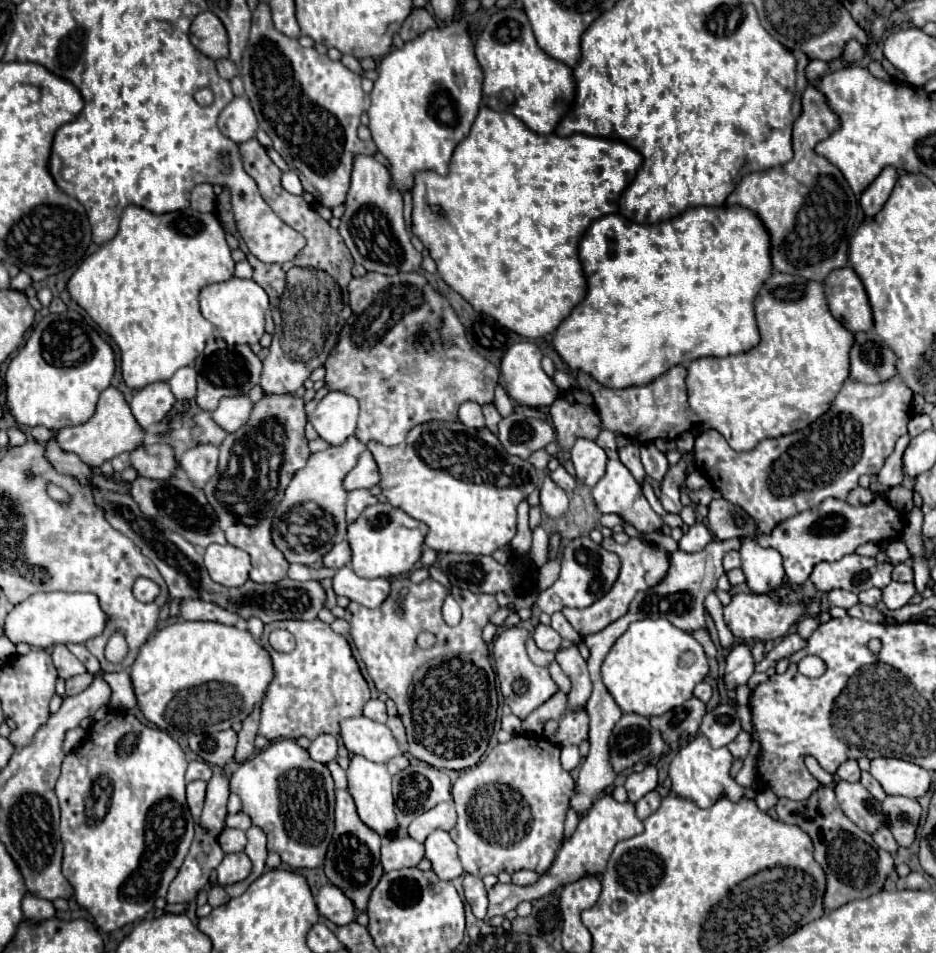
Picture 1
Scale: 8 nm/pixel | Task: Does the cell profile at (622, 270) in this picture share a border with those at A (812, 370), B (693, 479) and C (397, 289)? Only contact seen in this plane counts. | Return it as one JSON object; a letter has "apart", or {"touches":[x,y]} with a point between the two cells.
{"A":{"touches":[756,326]},"B":"apart","C":"apart"}

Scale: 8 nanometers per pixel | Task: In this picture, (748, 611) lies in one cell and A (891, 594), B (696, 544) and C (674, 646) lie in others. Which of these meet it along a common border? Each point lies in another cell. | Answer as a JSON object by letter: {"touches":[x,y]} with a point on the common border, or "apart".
{"A":"apart","B":"apart","C":"apart"}

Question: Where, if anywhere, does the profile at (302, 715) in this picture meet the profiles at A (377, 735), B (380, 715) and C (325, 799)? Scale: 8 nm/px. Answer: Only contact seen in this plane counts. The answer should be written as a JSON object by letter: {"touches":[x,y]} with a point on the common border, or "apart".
{"A":{"touches":[346,718]},"B":{"touches":[363,706]},"C":{"touches":[283,738]}}

